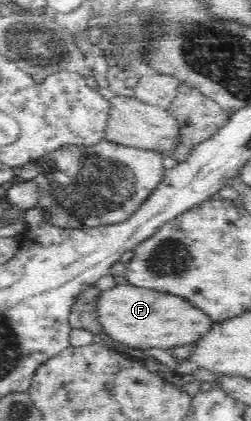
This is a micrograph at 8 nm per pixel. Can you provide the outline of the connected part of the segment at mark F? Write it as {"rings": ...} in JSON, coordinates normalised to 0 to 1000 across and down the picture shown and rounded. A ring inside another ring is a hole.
{"rings":[[[510,670],[466,677],[390,703],[390,743],[406,781],[458,810],[526,829],[689,829],[797,815],[849,779],[880,779],[829,741],[729,703],[633,694],[606,684],[554,684]]]}

